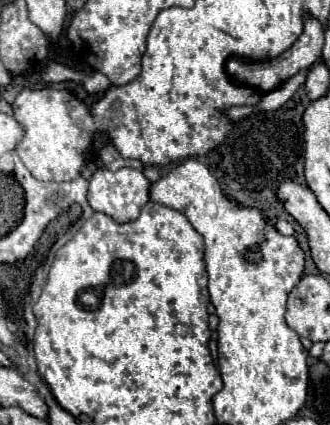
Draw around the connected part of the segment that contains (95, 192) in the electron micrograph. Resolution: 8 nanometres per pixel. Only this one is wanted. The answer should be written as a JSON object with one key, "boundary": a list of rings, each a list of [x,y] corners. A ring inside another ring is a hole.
{"boundary":[[[99,168],[89,180],[87,200],[95,212],[103,212],[117,222],[127,222],[127,220],[135,220],[141,208],[149,202],[149,188],[151,188],[151,182],[145,178],[141,170],[121,168],[117,172],[111,172],[107,168]]]}

